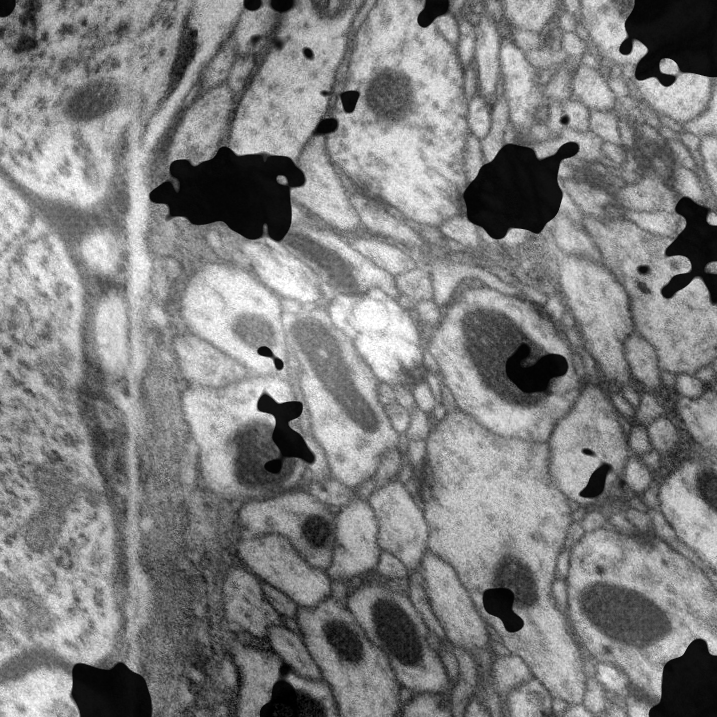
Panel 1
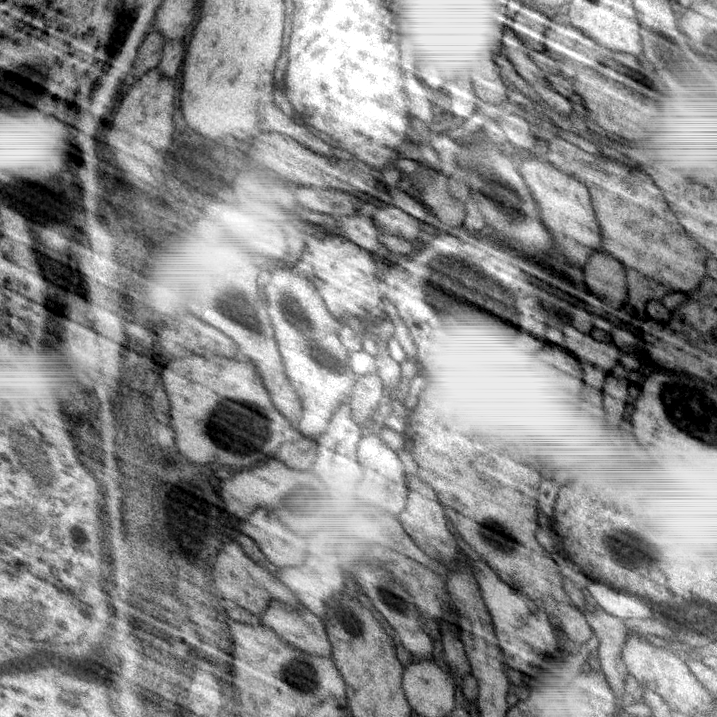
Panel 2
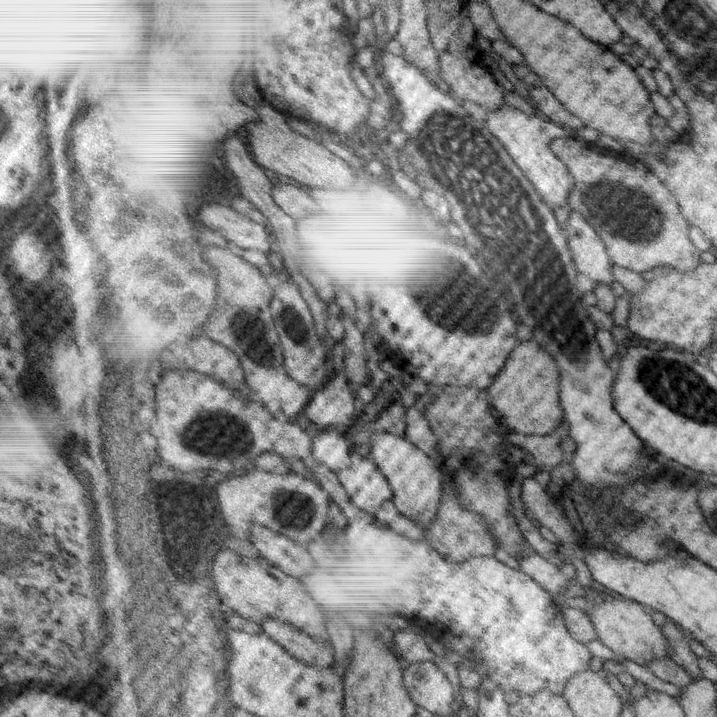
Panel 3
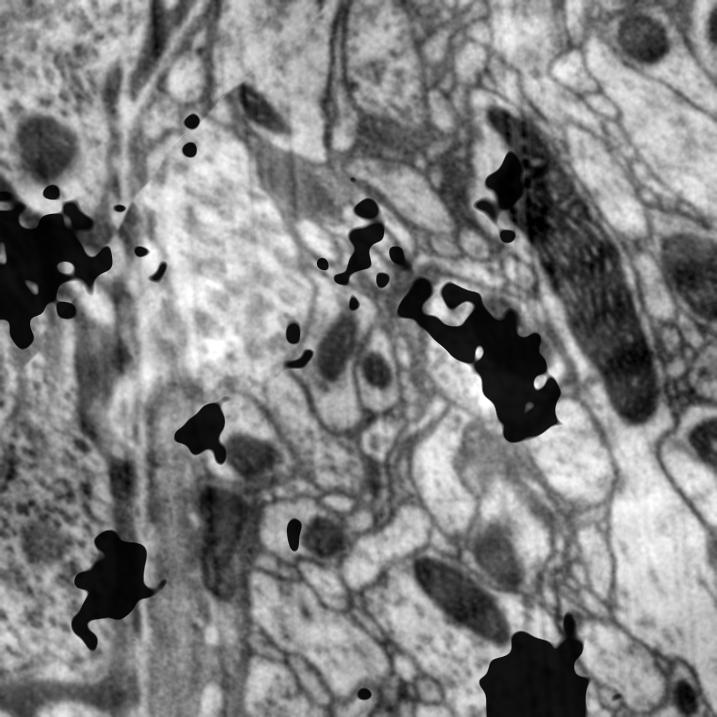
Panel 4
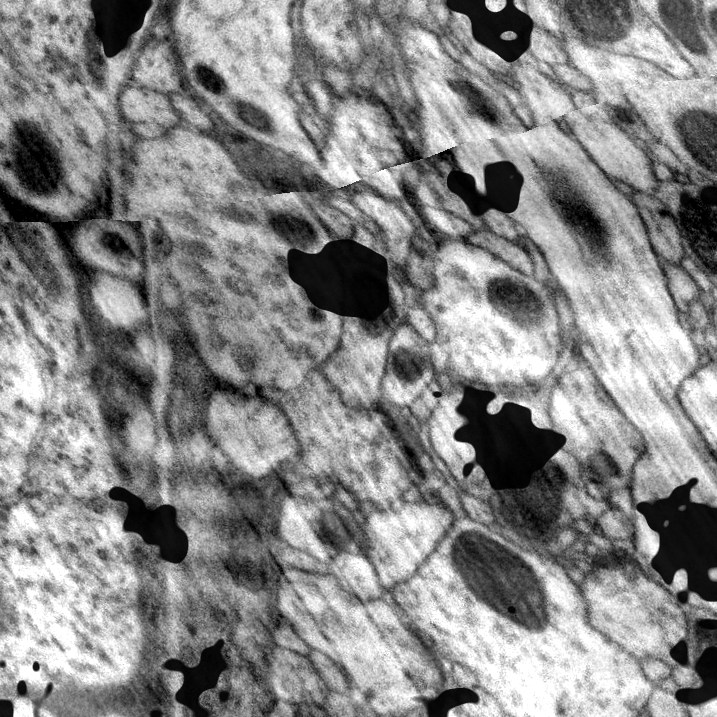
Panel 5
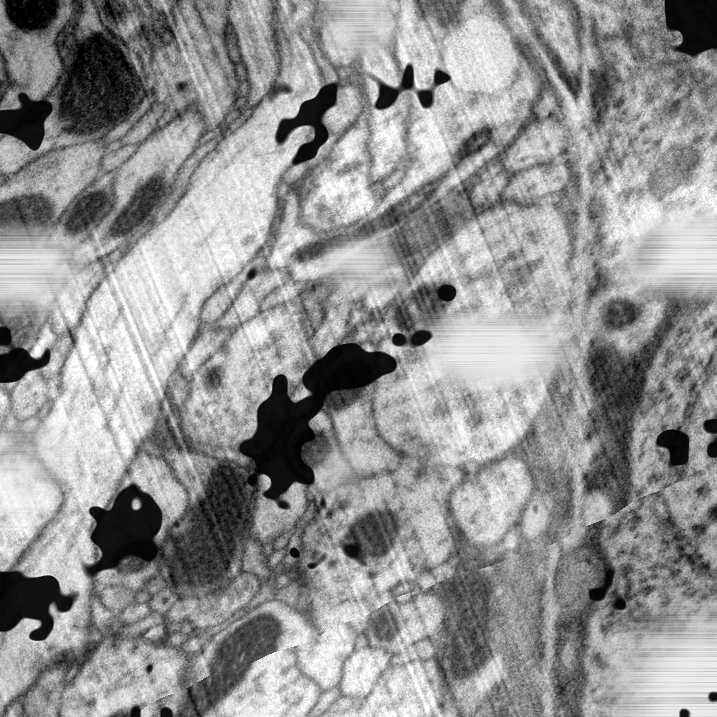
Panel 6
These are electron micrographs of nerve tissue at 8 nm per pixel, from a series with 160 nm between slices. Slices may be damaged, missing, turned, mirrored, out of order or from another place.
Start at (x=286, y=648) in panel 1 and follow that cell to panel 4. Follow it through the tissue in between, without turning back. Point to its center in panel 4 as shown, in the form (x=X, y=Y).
(x=312, y=682)

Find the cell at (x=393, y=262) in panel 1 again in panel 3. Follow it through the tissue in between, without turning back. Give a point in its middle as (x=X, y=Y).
(x=298, y=203)

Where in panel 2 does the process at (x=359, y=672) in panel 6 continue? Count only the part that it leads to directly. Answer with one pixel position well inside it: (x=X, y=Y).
(x=286, y=549)

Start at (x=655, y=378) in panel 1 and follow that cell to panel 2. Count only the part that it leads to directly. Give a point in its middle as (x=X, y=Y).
(x=607, y=279)

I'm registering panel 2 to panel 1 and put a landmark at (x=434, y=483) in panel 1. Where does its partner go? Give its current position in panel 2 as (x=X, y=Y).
(x=410, y=436)

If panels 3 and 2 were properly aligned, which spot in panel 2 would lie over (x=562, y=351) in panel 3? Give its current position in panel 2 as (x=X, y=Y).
(x=579, y=362)

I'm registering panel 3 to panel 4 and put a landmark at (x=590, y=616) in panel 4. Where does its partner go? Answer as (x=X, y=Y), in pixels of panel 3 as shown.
(x=560, y=556)

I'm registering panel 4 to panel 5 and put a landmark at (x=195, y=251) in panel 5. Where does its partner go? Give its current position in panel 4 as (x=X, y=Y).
(x=188, y=255)

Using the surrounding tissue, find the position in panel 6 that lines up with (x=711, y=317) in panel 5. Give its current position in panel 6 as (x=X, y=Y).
(x=22, y=410)

